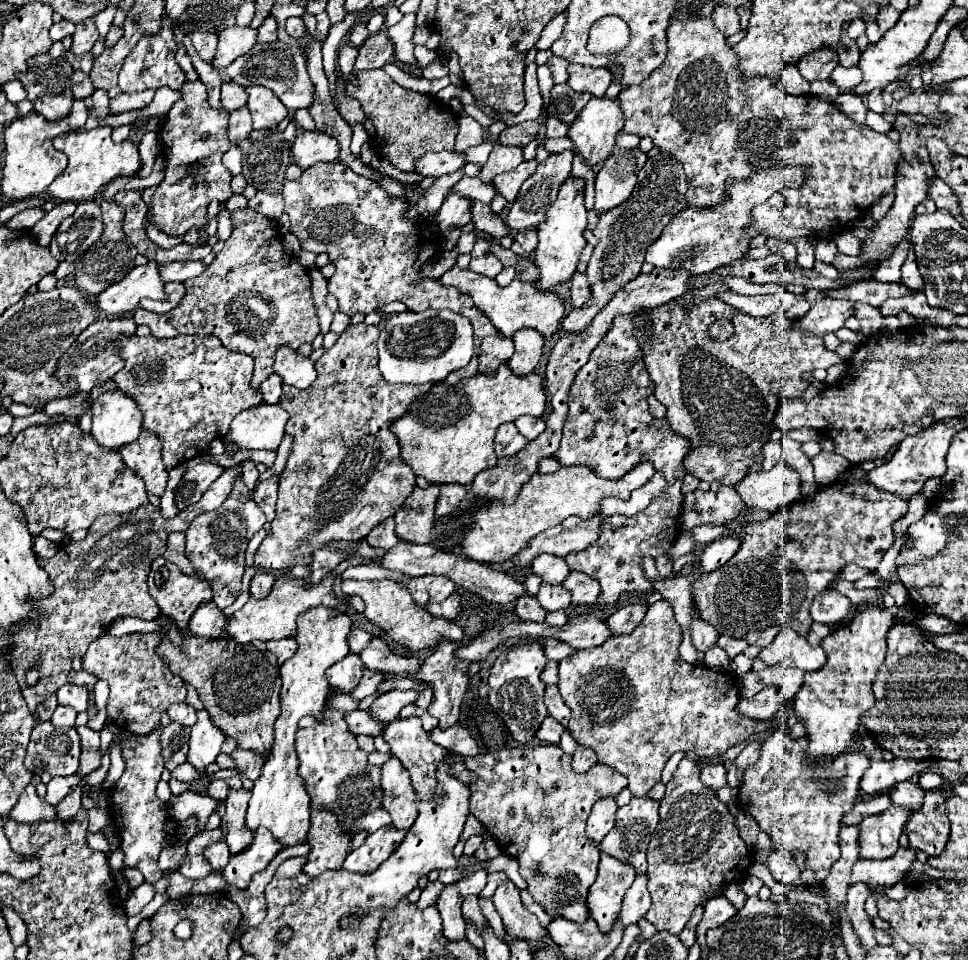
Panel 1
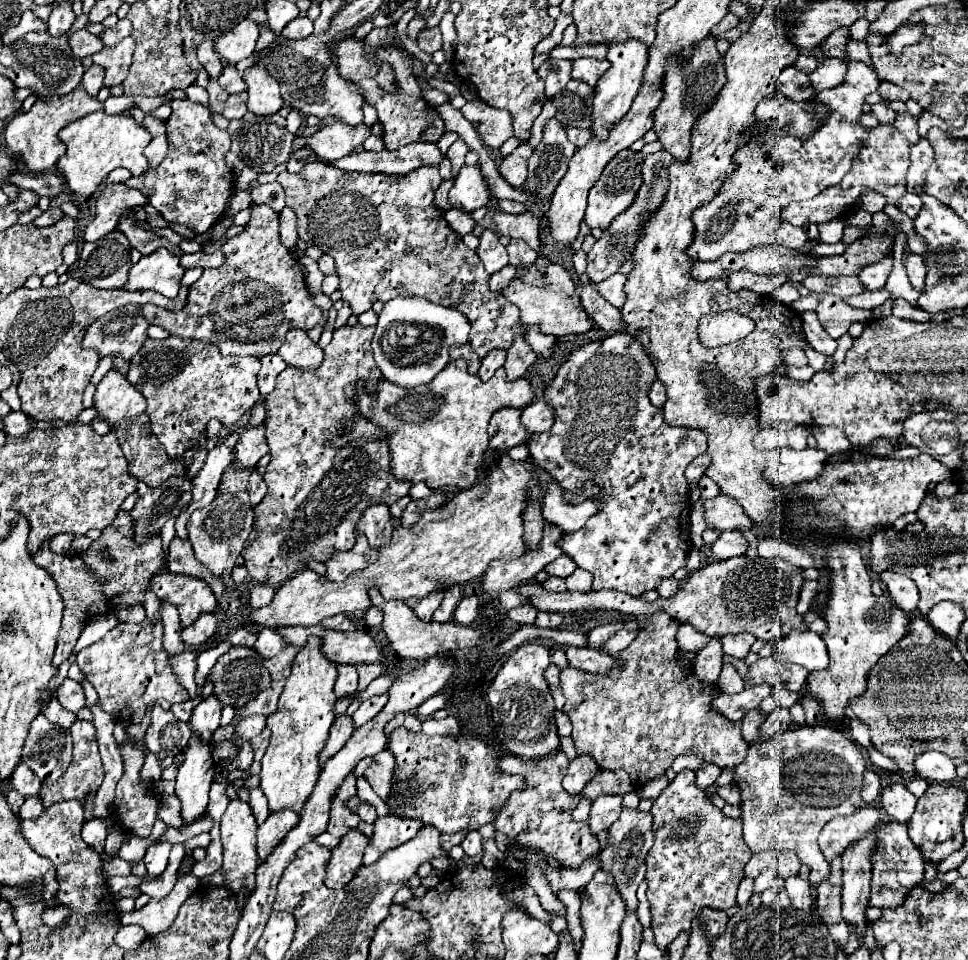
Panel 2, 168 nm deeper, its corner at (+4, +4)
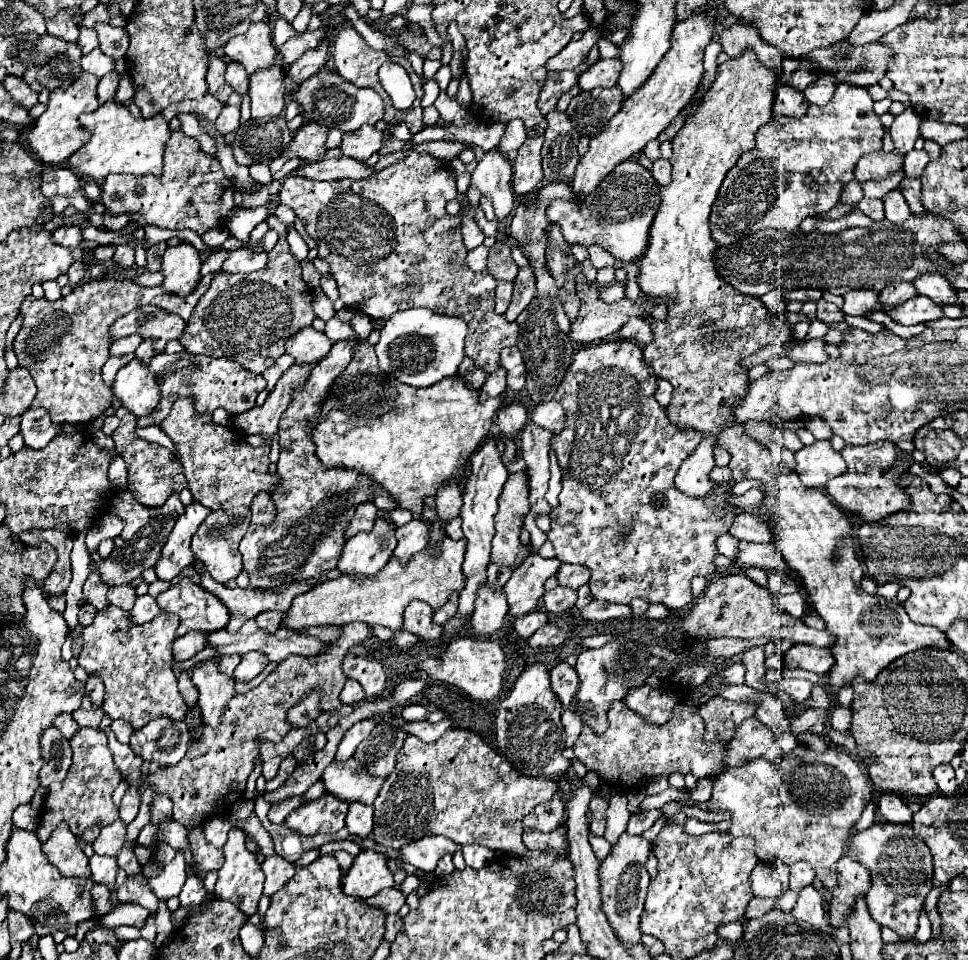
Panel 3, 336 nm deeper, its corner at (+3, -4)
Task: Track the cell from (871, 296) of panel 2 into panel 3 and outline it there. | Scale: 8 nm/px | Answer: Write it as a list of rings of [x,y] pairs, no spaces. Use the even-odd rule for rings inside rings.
[[[897,282],[897,284],[891,284],[887,286],[881,296],[879,296],[879,302],[883,306],[897,306],[897,304],[903,304],[907,302],[909,298],[915,298],[917,296],[917,290],[913,288],[911,282]]]

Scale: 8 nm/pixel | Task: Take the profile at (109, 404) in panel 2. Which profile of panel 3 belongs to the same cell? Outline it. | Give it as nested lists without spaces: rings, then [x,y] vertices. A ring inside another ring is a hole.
[[[137,358],[117,372],[113,390],[115,396],[121,398],[123,406],[137,418],[153,412],[159,404],[157,376],[153,376],[153,372],[149,372],[149,368]]]

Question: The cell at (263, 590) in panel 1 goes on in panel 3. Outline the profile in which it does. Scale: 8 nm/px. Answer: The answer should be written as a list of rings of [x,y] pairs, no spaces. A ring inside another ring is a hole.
[[[261,612],[261,614],[255,618],[255,622],[261,626],[261,630],[273,634],[273,632],[277,632],[277,628],[281,626],[281,614],[277,614],[277,612]]]

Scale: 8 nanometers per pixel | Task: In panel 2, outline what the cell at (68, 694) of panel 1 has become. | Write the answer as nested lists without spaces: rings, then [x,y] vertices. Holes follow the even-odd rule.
[[[66,678],[56,688],[56,698],[70,712],[78,712],[80,708],[84,708],[84,690],[82,690],[82,686],[78,682],[74,682],[70,678]]]

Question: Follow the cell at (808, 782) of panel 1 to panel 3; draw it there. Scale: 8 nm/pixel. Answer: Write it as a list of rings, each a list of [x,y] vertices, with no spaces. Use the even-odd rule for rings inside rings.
[[[831,746],[827,752],[819,754],[815,750],[799,750],[797,754],[783,756],[779,764],[757,758],[741,768],[731,768],[715,778],[709,812],[729,812],[731,814],[731,836],[751,836],[755,840],[755,854],[761,862],[781,860],[785,864],[795,864],[799,860],[809,862],[825,888],[833,890],[837,886],[837,860],[847,850],[847,840],[853,832],[853,824],[859,820],[865,806],[873,800],[873,784],[869,782],[863,766],[847,756],[845,752]]]

